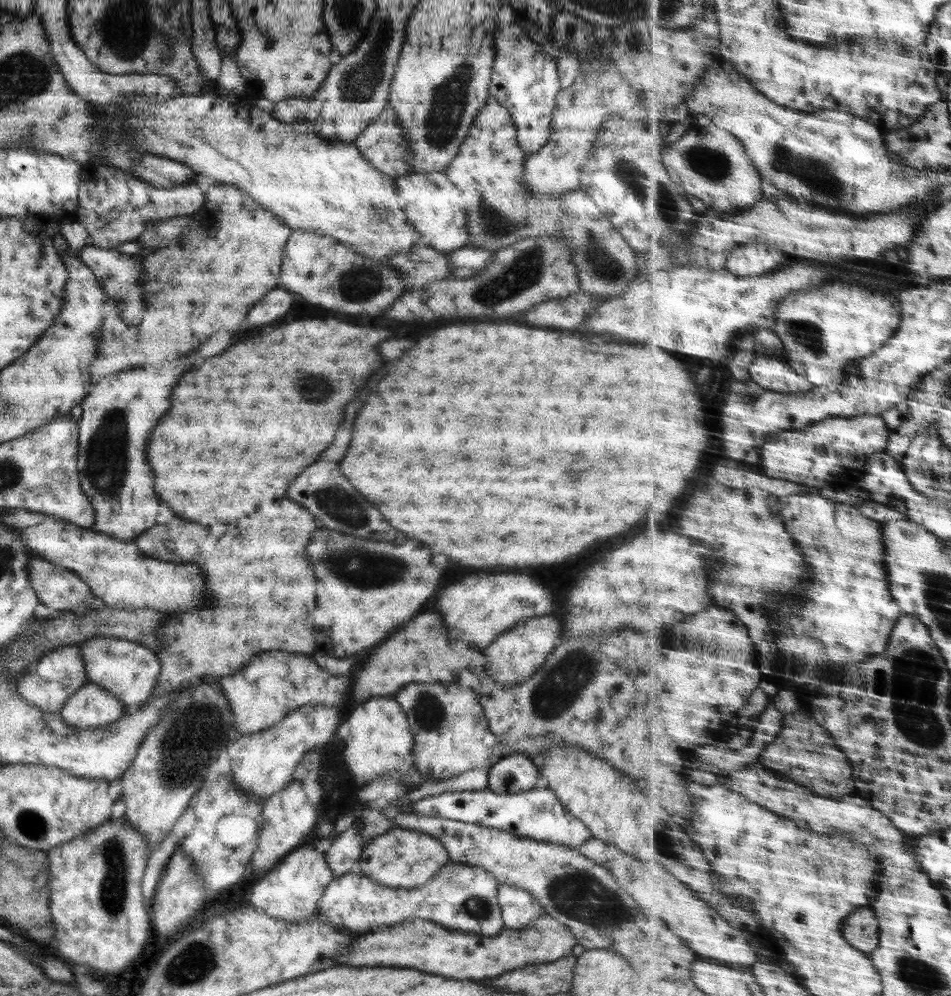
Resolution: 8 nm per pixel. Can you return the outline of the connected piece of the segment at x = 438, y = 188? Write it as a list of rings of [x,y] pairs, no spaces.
[[[443,171],[409,173],[395,177],[394,183],[409,226],[418,234],[423,246],[443,254],[453,253],[453,250],[467,246],[466,212],[459,202],[458,190]]]

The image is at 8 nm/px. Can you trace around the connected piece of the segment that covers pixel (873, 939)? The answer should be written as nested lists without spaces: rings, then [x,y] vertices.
[[[870,906],[858,908],[844,922],[845,938],[855,948],[870,954],[880,943],[880,922]]]

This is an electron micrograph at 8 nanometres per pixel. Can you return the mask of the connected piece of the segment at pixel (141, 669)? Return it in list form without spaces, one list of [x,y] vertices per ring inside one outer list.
[[[94,636],[78,644],[87,680],[103,687],[123,705],[136,706],[150,698],[160,664],[153,651],[141,644],[111,636]]]

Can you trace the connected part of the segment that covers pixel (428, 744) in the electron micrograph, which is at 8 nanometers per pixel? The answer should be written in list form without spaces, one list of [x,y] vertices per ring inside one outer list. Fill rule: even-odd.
[[[443,682],[407,683],[392,697],[405,713],[413,740],[413,763],[425,778],[443,780],[486,765],[497,742],[489,730],[478,696],[470,688]]]

